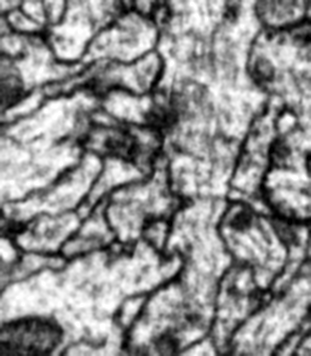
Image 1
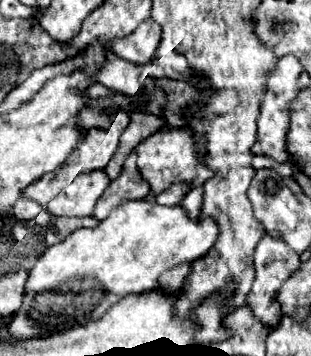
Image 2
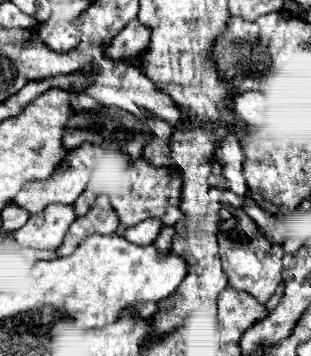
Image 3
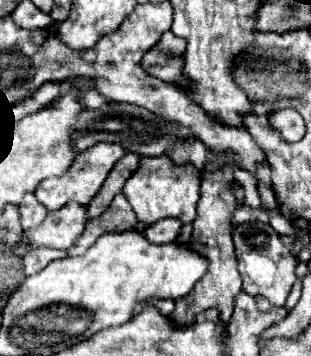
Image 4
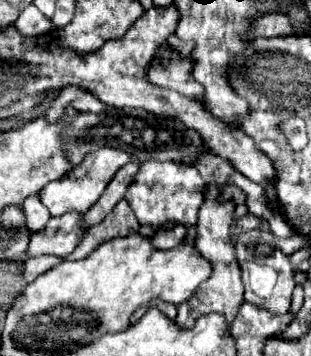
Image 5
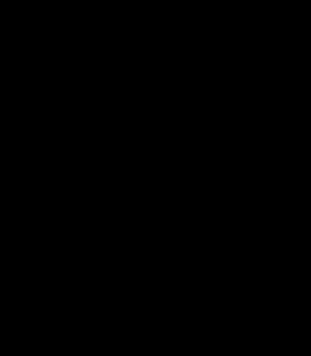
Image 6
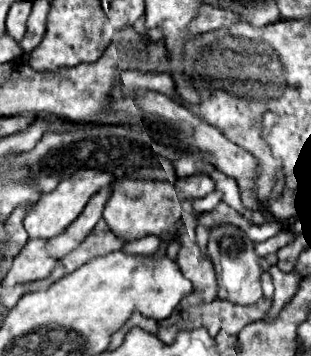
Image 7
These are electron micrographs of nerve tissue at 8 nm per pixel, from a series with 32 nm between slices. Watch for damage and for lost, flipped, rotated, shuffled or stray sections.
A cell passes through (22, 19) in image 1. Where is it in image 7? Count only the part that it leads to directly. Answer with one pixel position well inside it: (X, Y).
(4, 51)

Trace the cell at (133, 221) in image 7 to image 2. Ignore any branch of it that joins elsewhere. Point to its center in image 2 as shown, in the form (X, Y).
(169, 157)

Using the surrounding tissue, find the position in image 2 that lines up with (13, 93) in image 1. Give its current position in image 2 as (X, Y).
(12, 78)

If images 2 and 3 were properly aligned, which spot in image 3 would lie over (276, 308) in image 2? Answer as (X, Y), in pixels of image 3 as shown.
(235, 354)

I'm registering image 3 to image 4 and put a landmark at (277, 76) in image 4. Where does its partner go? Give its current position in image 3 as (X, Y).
(246, 60)

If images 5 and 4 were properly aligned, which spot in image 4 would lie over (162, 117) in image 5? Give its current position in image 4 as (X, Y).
(159, 112)

